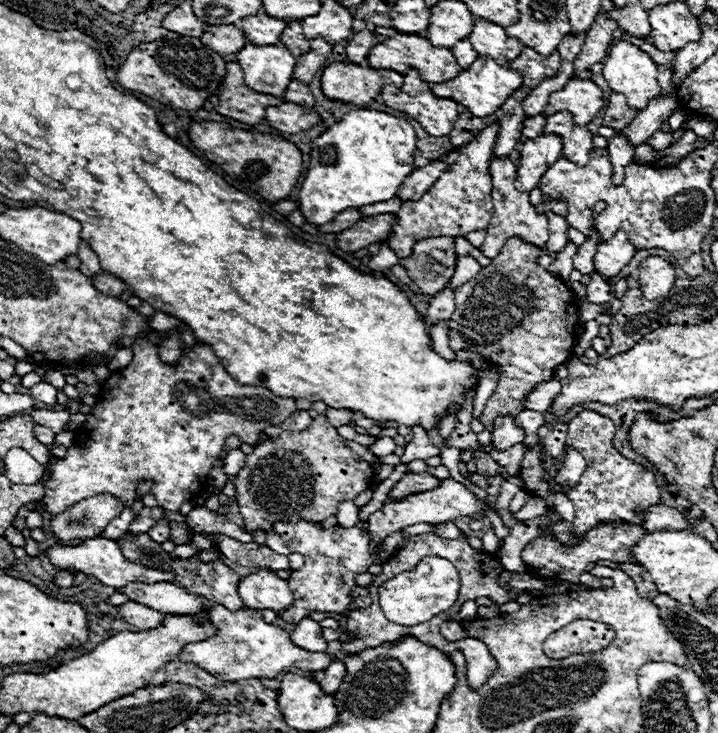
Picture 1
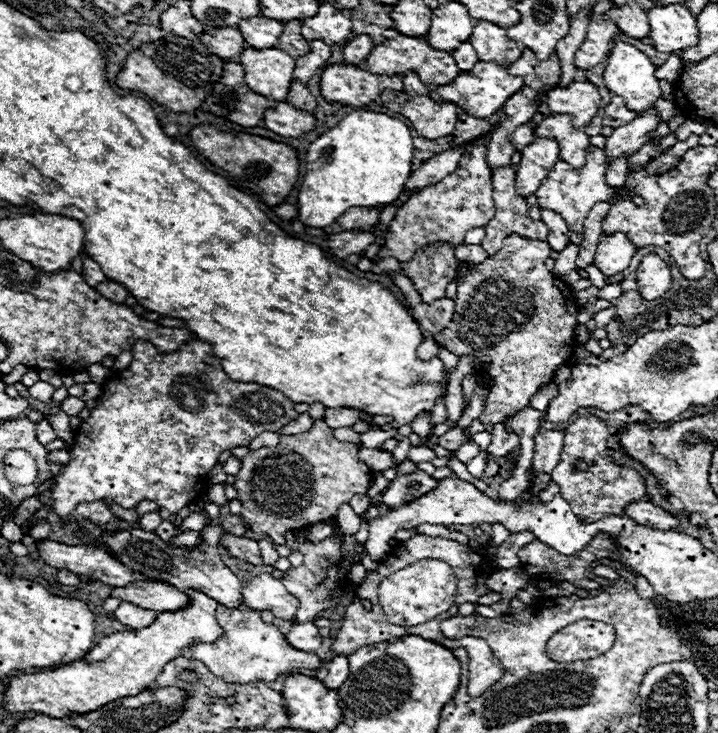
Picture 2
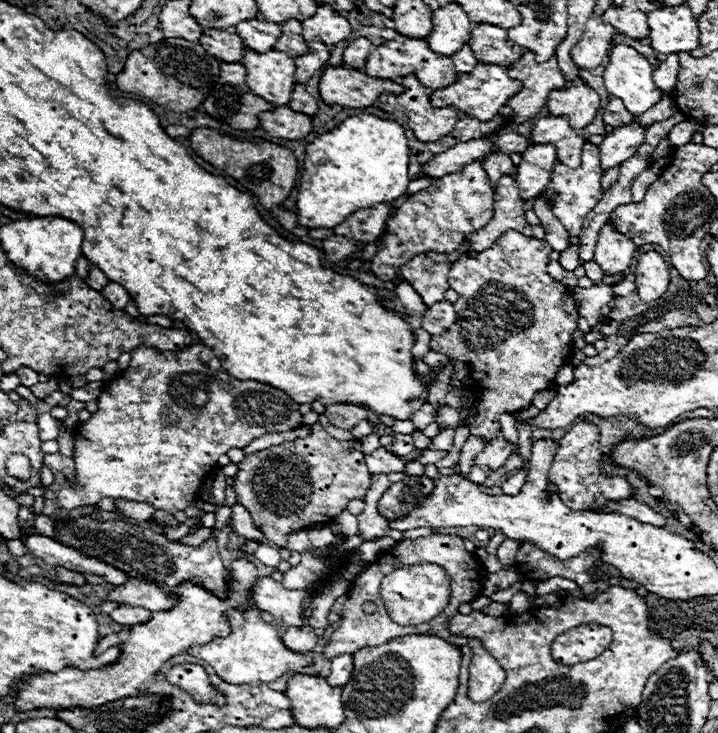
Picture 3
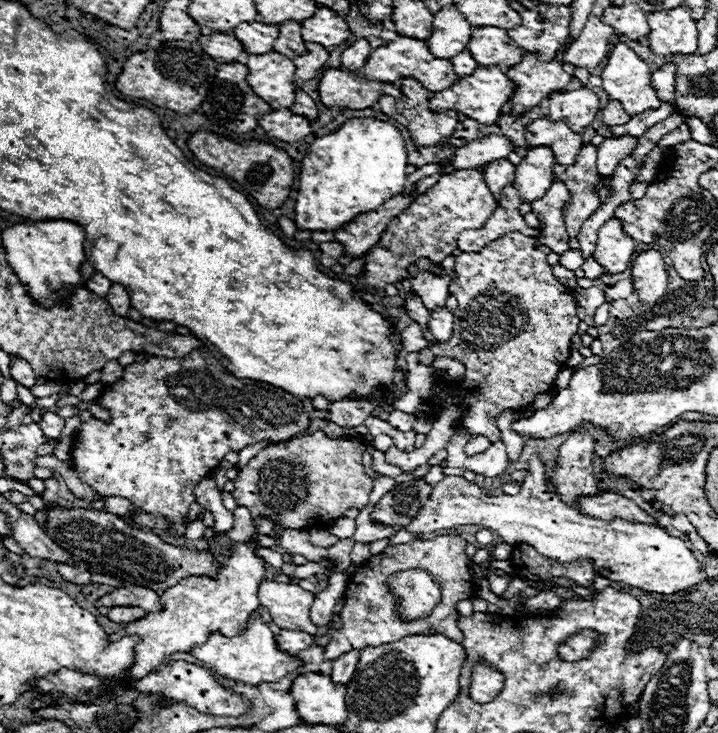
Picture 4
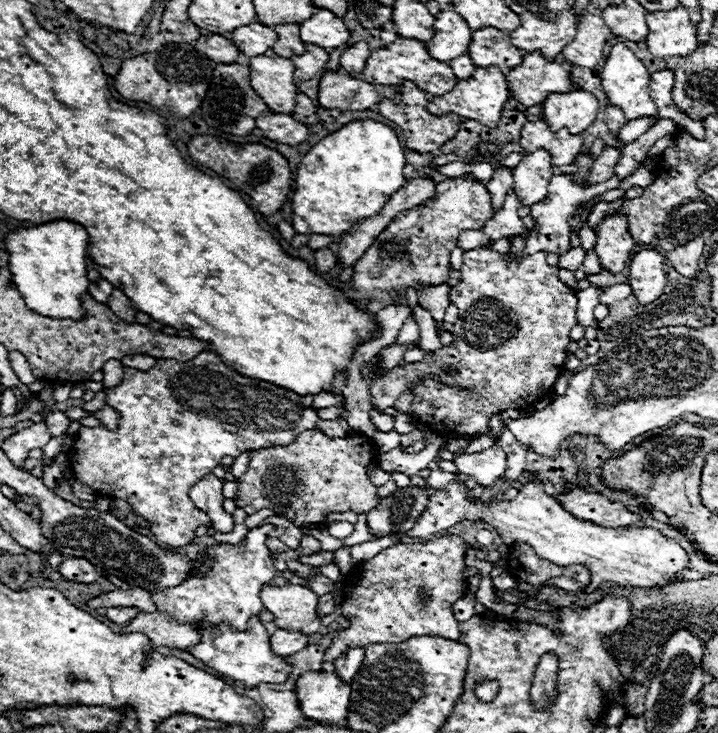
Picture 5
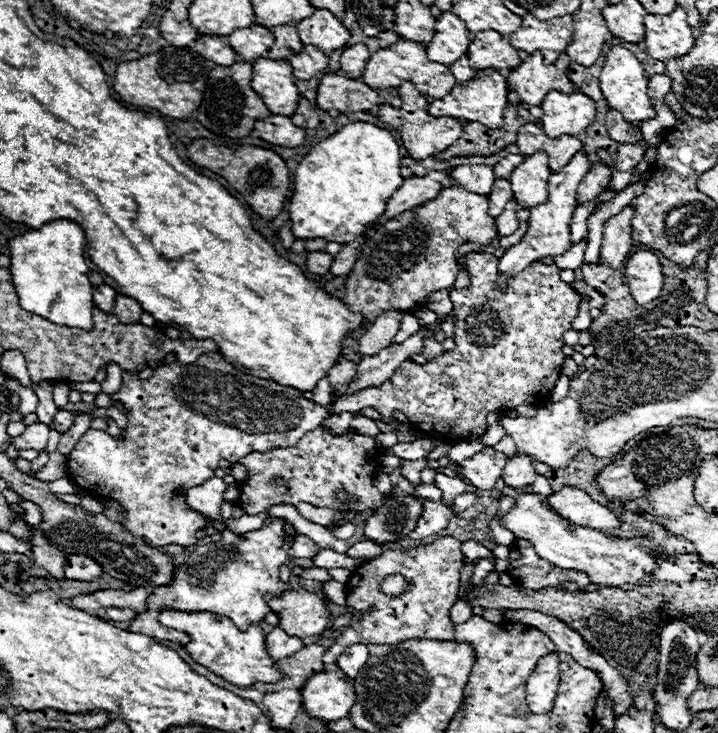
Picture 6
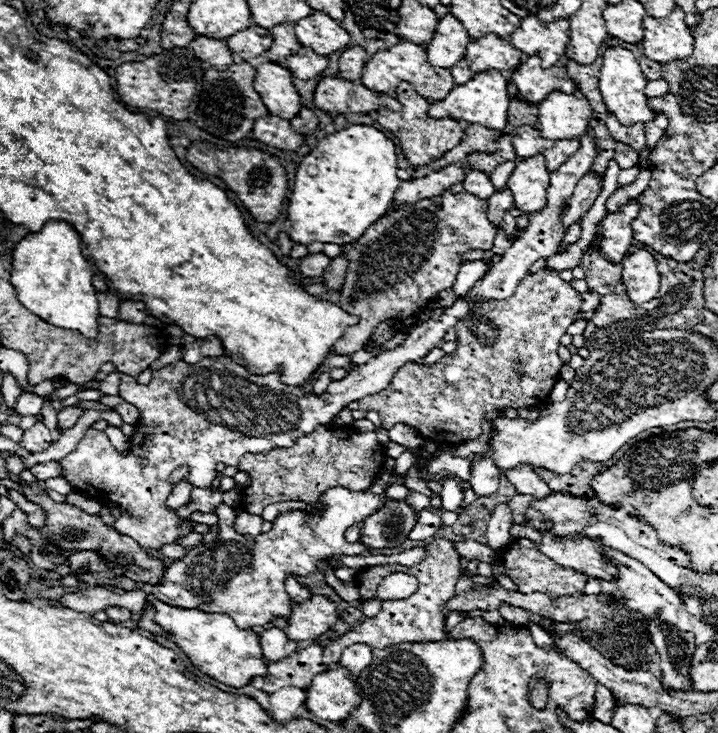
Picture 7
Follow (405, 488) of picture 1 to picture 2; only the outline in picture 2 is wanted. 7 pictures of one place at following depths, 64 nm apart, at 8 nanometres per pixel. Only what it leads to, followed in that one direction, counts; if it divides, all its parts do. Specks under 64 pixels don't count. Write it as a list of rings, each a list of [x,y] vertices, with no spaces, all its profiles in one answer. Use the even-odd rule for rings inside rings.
[[[418,470],[418,472],[400,476],[394,482],[390,482],[390,486],[384,490],[382,502],[386,508],[398,508],[400,504],[408,504],[416,496],[432,492],[436,486],[438,486],[438,480]]]

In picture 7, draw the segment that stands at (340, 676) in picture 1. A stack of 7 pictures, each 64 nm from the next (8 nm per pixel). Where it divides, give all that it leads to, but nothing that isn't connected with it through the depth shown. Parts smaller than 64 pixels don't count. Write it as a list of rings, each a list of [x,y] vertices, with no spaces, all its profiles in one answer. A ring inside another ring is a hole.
[[[352,644],[342,652],[340,666],[348,668],[352,676],[358,676],[364,668],[368,668],[370,660],[372,660],[372,648],[368,648],[368,644]]]

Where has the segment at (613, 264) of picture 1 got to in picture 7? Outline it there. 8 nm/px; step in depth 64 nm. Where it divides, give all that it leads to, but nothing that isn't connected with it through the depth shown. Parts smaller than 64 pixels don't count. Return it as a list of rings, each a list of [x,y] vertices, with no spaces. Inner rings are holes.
[[[630,200],[624,208],[614,214],[608,214],[602,220],[600,230],[600,252],[606,260],[620,264],[628,256],[628,248],[632,246],[632,226],[630,222],[638,216],[640,204]]]

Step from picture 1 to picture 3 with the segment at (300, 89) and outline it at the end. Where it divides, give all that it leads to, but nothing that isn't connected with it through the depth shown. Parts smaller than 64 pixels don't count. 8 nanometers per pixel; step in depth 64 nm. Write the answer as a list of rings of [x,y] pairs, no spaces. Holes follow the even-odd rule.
[[[296,84],[294,90],[292,90],[292,96],[290,96],[290,104],[288,104],[292,110],[296,112],[304,112],[308,116],[314,116],[318,106],[316,106],[316,100],[306,92],[306,88],[302,84]]]

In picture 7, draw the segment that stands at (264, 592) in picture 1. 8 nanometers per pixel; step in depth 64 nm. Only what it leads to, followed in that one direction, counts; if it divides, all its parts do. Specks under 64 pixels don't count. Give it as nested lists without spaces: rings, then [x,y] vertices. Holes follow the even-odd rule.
[[[312,594],[308,600],[296,604],[292,602],[292,612],[288,626],[284,628],[290,640],[314,640],[326,630],[330,630],[338,620],[336,604],[324,596]]]

